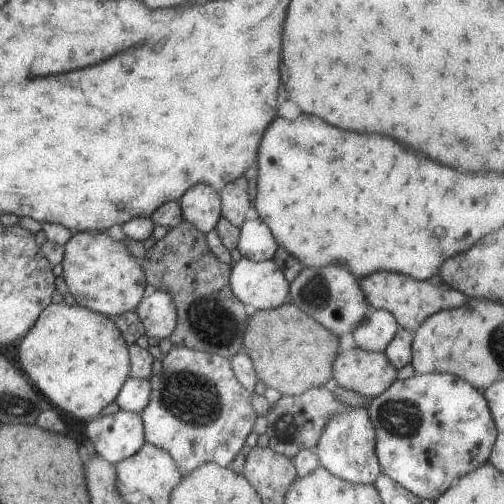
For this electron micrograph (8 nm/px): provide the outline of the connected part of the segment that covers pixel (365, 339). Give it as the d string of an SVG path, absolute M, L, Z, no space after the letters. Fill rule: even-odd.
M370 305L366 318L352 333L358 347L368 352L383 353L400 328L391 312Z

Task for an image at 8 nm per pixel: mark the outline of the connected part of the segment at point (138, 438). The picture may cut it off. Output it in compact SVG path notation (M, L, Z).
M122 409L92 418L86 424L85 434L94 443L95 452L112 464L136 454L146 443L140 413Z

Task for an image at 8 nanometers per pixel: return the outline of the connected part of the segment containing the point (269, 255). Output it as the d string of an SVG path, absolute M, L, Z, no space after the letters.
M246 219L239 229L241 235L237 248L242 257L254 262L273 260L279 244L265 222Z

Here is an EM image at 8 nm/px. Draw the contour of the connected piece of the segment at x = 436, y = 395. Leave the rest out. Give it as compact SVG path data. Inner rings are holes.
M452 373L416 374L409 379L401 381L396 380L382 394L375 396L372 403L369 404L366 409L375 428L375 451L382 469L382 474L393 478L394 482L398 482L399 485L404 486L406 490L409 490L422 500L428 499L435 502L435 500L438 500L438 498L440 498L451 486L454 486L459 478L476 470L479 466L484 466L488 463L494 443L497 439L497 434L499 433L484 393L481 390L475 389L474 386L466 382L463 378Z

